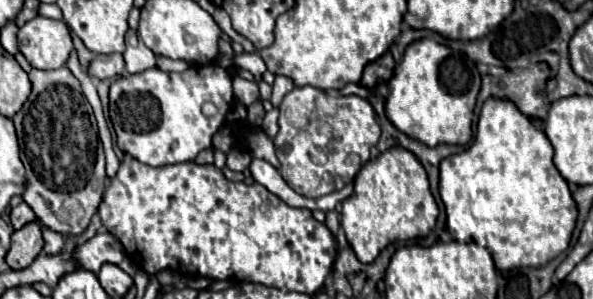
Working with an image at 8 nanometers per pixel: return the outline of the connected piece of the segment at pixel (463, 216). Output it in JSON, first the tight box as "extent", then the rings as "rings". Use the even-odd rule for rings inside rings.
{"extent":[439,99,577,271],"rings":[[[487,99],[479,121],[477,137],[463,153],[443,159],[439,165],[439,195],[445,213],[447,229],[455,241],[473,239],[485,247],[499,271],[515,267],[543,267],[553,257],[569,247],[571,233],[577,221],[577,205],[571,197],[567,181],[553,165],[553,147],[545,133],[537,131],[529,117],[525,117],[511,101]]]}

